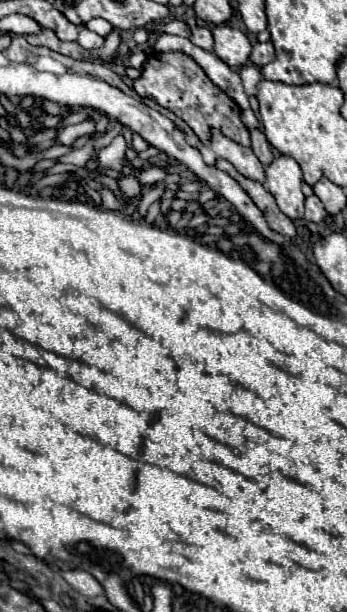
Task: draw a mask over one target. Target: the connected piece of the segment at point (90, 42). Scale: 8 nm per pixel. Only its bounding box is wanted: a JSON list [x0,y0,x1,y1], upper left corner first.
[79,28,105,50]

